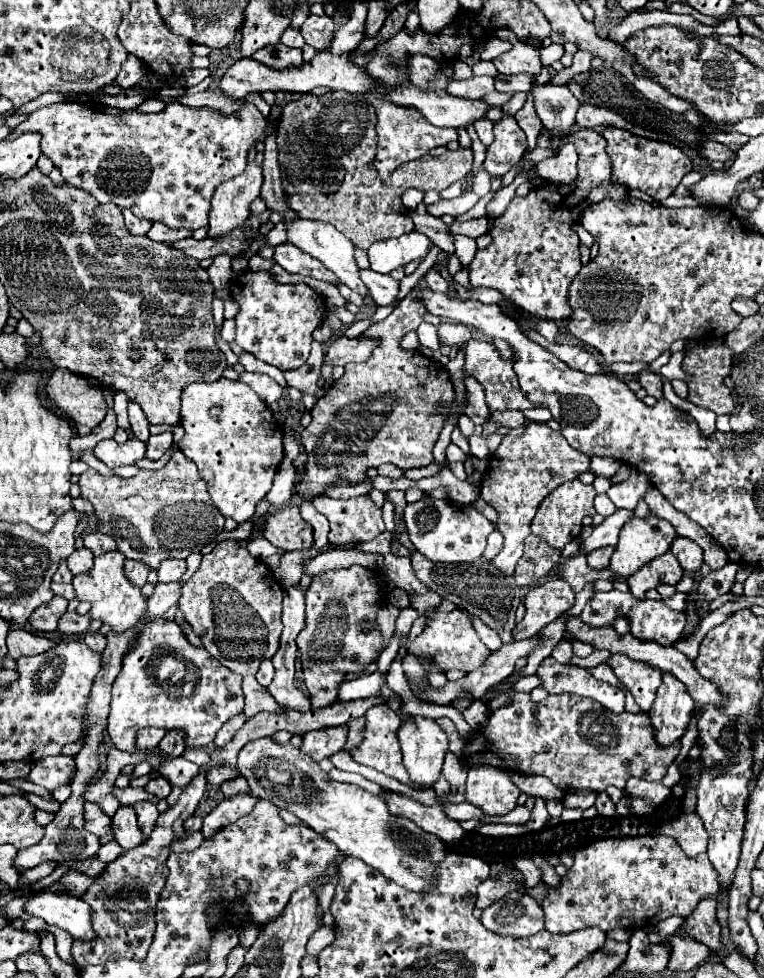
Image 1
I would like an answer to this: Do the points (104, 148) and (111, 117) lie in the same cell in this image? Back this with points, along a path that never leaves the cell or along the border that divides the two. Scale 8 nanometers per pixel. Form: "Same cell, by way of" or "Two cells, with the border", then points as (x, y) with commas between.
Same cell, by way of (116, 138)

